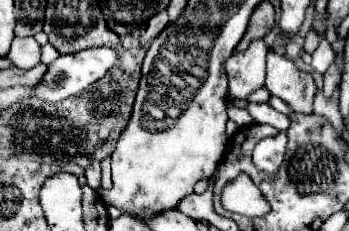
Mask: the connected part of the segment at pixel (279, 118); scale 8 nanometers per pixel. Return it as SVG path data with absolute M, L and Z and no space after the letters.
M248 103L246 109L256 123L268 123L268 125L276 127L278 131L286 131L290 127L290 119L286 115L278 113L276 109L272 109L268 103Z

